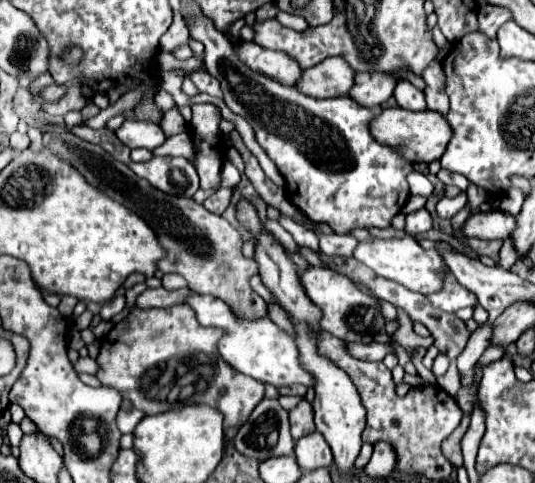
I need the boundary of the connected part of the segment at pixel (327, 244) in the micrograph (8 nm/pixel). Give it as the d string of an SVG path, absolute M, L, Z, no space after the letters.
M321 235L319 237L319 251L323 251L325 255L351 257L357 243L359 241L351 235Z

